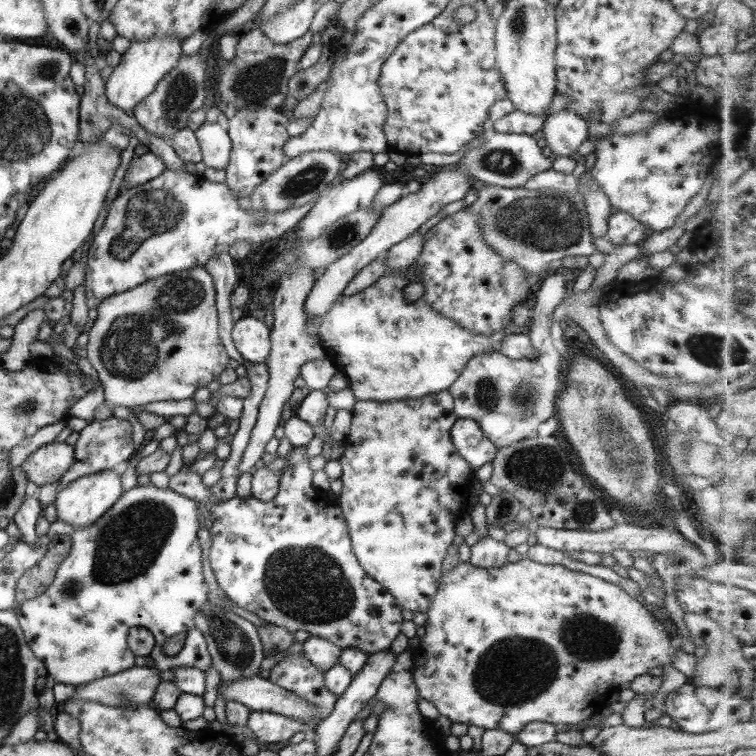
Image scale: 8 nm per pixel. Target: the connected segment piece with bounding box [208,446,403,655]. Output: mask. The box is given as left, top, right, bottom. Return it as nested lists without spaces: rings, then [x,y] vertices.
[[[306,446],[293,447],[292,451],[288,452],[287,461],[279,475],[276,495],[271,500],[263,502],[251,496],[238,497],[235,494],[227,500],[218,500],[214,505],[208,506],[208,512],[210,512],[208,531],[211,537],[208,559],[215,582],[223,590],[226,598],[237,604],[237,606],[244,608],[247,612],[258,616],[261,622],[277,625],[279,628],[283,628],[283,630],[287,630],[287,632],[291,632],[292,634],[298,630],[304,631],[309,633],[310,636],[317,636],[317,638],[323,638],[323,640],[331,642],[333,646],[337,646],[341,650],[355,648],[355,650],[359,650],[367,655],[387,650],[395,637],[400,634],[400,625],[403,621],[401,618],[401,608],[393,596],[376,580],[365,574],[364,568],[361,568],[361,565],[355,560],[355,556],[353,556],[353,551],[351,550],[350,536],[347,536],[348,528],[345,524],[344,516],[337,505],[337,501],[327,495],[326,491],[322,491],[311,485],[311,474],[312,470],[308,465],[308,458],[306,457]]]

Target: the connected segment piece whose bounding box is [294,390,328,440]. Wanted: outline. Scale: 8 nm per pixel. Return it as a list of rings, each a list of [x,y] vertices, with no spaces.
[[[309,391],[295,410],[295,416],[306,422],[313,430],[314,438],[325,439],[324,414],[328,407],[324,392]]]

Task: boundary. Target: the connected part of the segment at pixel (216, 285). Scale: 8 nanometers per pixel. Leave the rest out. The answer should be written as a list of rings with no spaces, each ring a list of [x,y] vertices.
[[[226,252],[214,254],[206,264],[203,270],[211,276],[213,289],[215,289],[215,309],[218,320],[218,337],[224,346],[225,352],[229,358],[236,360],[240,365],[246,365],[246,361],[237,352],[234,347],[230,332],[233,326],[233,320],[230,315],[230,297],[233,293],[233,286],[240,282],[240,275],[236,271],[238,263],[231,259]]]

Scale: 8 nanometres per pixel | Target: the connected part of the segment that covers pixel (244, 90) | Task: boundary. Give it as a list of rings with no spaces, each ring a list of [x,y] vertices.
[[[256,28],[240,32],[231,63],[220,69],[217,92],[223,104],[233,104],[236,110],[256,109],[260,106],[279,109],[287,92],[287,80],[299,69],[299,61],[305,49],[311,45],[311,31],[287,44],[273,44]]]

